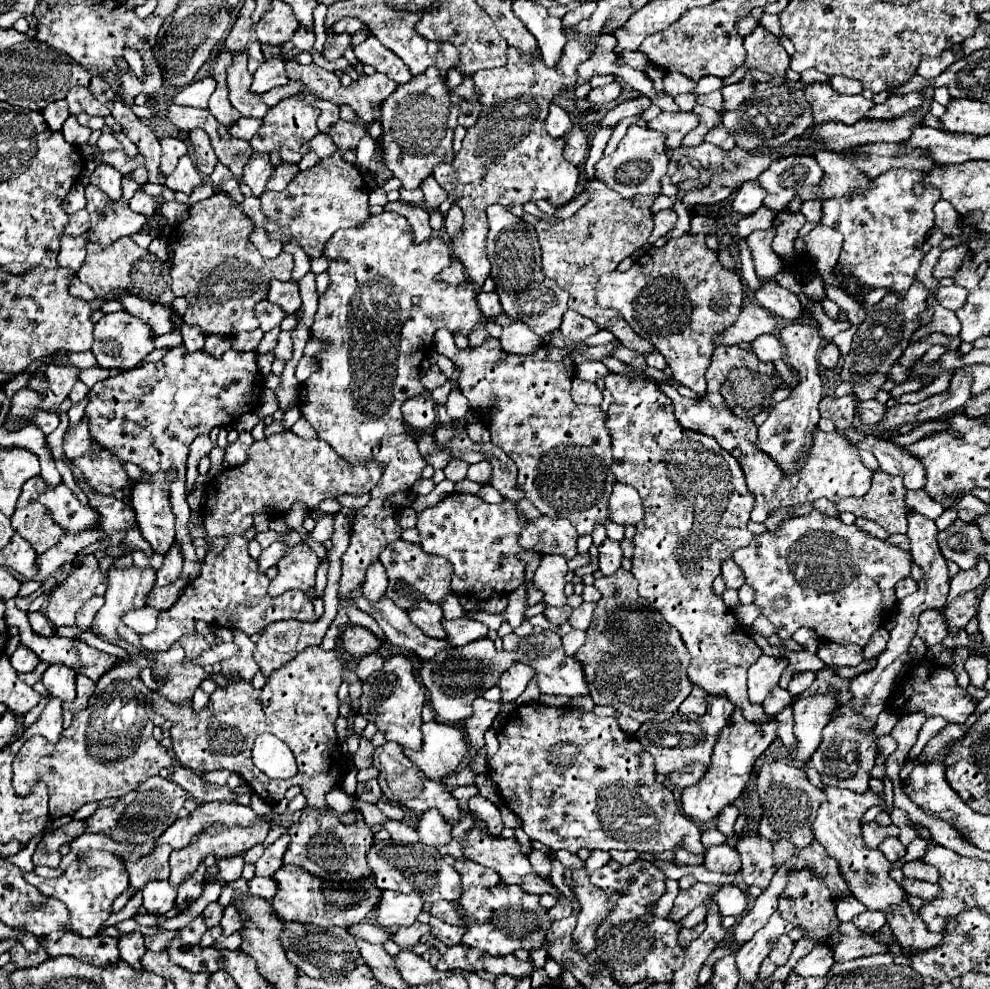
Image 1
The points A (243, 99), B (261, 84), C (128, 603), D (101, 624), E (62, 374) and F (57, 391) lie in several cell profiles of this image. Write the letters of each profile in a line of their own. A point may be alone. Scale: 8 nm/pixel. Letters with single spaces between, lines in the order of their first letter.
A
B
C D
E F

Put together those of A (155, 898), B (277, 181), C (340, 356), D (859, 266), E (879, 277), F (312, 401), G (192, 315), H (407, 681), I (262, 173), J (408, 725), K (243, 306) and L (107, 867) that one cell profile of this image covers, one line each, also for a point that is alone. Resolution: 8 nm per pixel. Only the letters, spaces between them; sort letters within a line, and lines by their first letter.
A
B
C F
D E
G K
H J
I
L

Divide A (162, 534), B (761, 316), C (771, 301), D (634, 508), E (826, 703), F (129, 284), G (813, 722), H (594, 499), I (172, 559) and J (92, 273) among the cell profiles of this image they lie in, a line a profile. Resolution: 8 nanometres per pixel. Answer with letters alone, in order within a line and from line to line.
A
B
C
D
E G
F J
H
I

